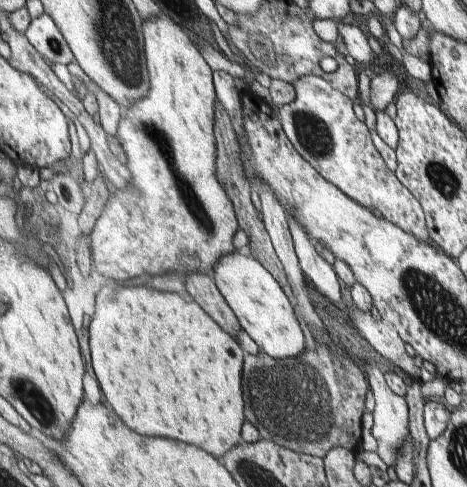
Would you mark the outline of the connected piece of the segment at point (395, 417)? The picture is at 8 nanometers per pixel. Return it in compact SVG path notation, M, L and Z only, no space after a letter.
M360 361L365 366L368 382L375 398L374 424L370 430L377 440L378 456L392 467L395 450L409 438L409 408L404 397L398 396L388 385L374 361Z

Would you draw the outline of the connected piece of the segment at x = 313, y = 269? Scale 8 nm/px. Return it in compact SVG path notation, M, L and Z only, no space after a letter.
M290 212L287 216L295 253L305 278L324 298L342 309L342 294L340 293L342 288L340 288L338 275L333 266L316 252L314 243L308 238L307 232L299 221L294 219Z

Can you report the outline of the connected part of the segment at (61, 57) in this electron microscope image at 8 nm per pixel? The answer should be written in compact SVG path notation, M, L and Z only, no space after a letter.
M46 12L38 18L31 19L24 35L49 64L60 62L66 66L70 62L76 62L67 39Z

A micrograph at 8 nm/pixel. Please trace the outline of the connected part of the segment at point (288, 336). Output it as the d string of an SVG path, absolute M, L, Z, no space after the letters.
M234 251L219 258L213 266L212 277L240 326L251 336L260 351L272 358L283 359L297 357L306 350L304 335L296 319L296 308L275 275L259 259L246 251Z

